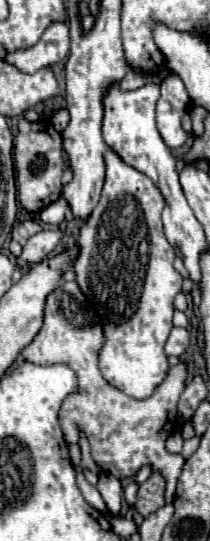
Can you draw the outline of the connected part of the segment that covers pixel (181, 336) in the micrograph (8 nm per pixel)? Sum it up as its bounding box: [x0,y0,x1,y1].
[165,327,189,357]

